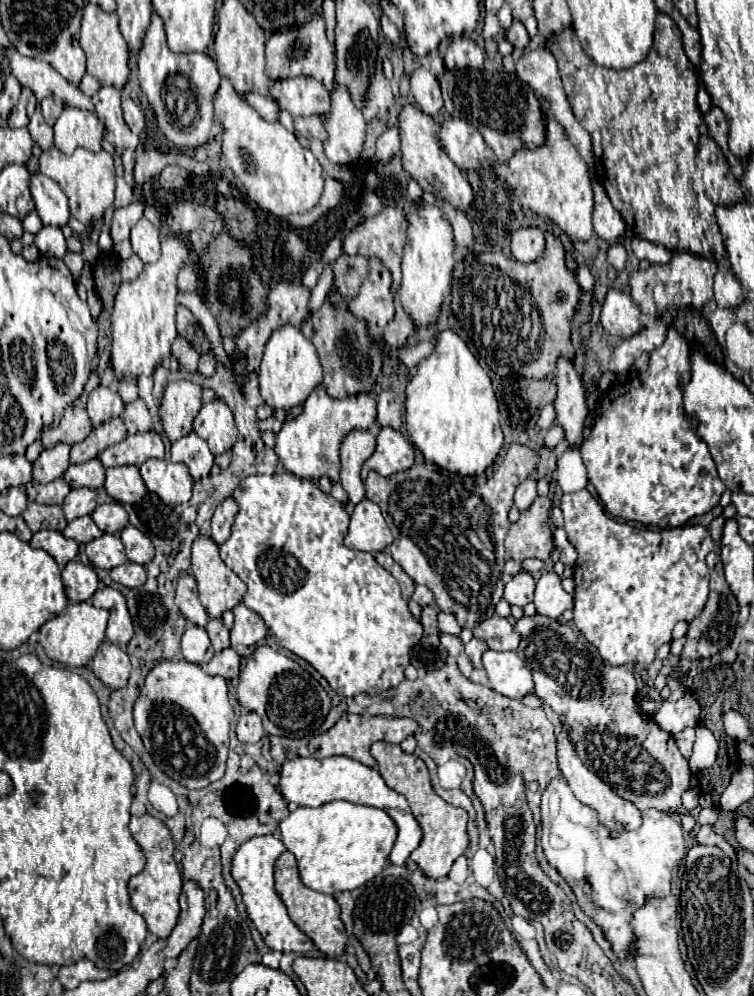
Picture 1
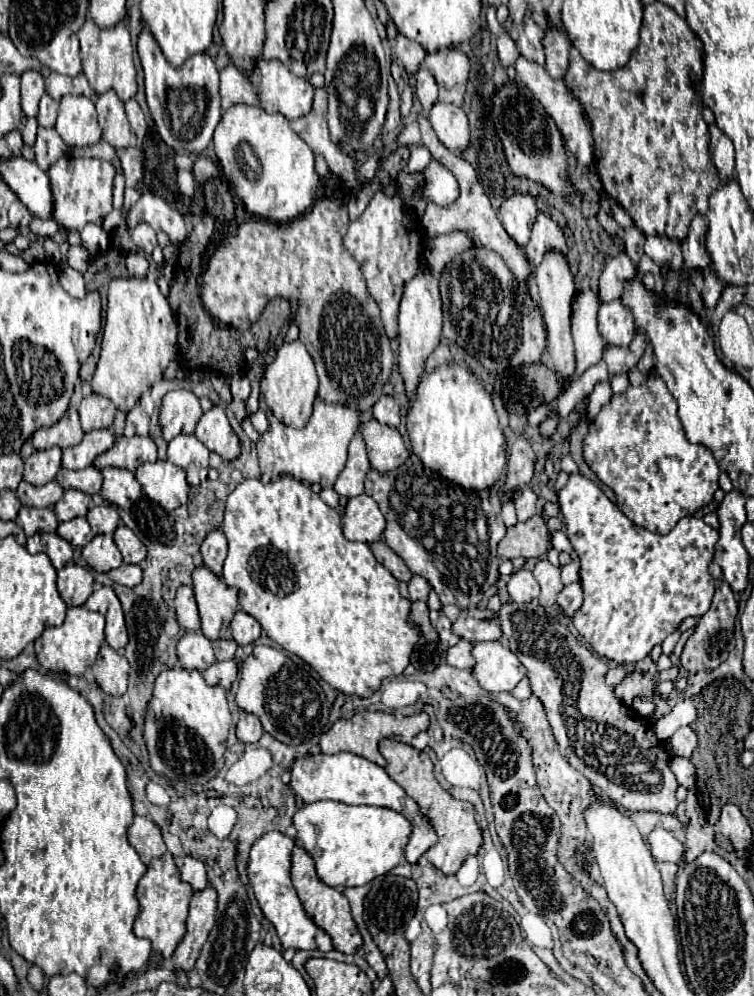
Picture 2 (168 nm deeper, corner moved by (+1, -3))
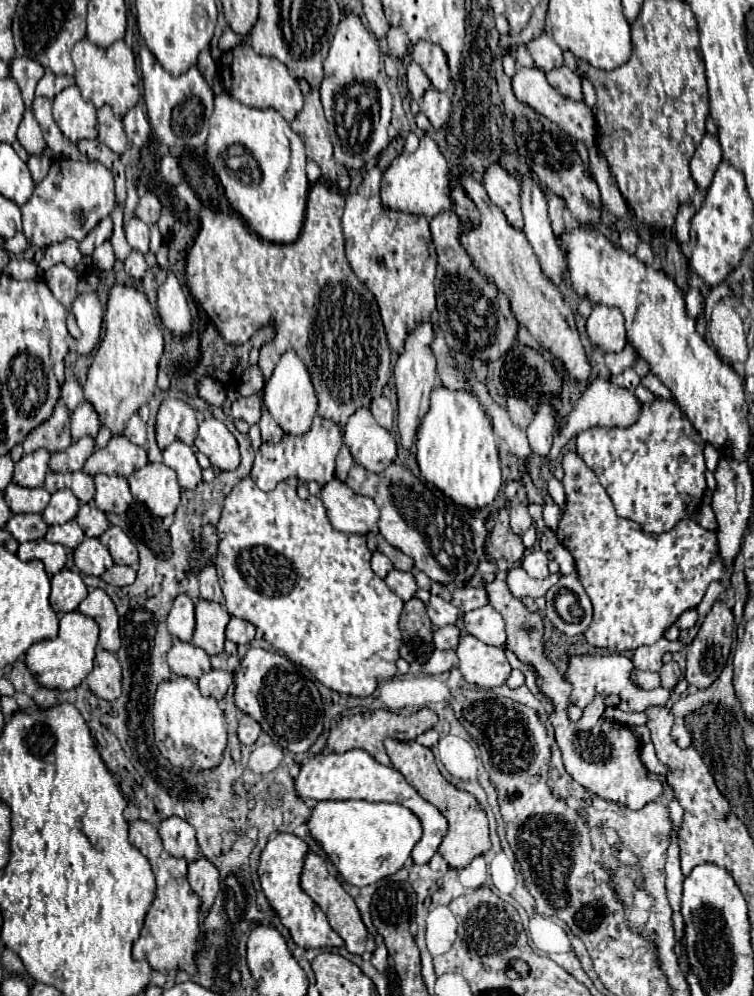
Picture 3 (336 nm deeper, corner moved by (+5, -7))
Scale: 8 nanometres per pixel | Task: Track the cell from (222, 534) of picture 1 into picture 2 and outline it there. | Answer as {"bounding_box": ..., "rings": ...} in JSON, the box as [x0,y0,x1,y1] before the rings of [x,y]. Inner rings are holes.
{"bounding_box":[201,529,227,575],"rings":[[[213,529],[211,533],[207,533],[203,545],[201,545],[201,555],[203,555],[203,563],[217,575],[221,575],[221,567],[223,561],[227,557],[227,539],[223,529]]]}

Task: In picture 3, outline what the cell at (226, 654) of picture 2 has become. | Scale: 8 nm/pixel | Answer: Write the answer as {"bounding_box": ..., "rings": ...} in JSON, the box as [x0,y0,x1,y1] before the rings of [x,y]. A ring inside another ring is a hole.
{"bounding_box":[211,653,239,673],"rings":[[[219,653],[219,655],[211,657],[211,665],[213,665],[213,669],[235,673],[239,669],[239,657],[229,655],[229,653]]]}

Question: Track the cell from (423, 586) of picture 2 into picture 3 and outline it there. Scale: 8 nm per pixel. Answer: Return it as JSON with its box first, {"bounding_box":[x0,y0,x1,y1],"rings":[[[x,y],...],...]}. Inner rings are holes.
{"bounding_box":[385,567,417,601],"rings":[[[395,567],[387,573],[385,583],[387,583],[389,589],[391,589],[395,595],[399,595],[403,601],[409,601],[409,599],[415,595],[415,591],[417,591],[417,583],[415,583],[413,573],[403,573],[403,571],[395,569]]]}

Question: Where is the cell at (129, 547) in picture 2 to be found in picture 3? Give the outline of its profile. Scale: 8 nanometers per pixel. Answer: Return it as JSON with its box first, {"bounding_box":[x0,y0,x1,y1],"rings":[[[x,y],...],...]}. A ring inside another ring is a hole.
{"bounding_box":[101,525,137,565],"rings":[[[111,525],[101,537],[101,543],[109,549],[113,561],[117,565],[135,565],[137,563],[137,547],[133,541],[123,533],[121,527]]]}

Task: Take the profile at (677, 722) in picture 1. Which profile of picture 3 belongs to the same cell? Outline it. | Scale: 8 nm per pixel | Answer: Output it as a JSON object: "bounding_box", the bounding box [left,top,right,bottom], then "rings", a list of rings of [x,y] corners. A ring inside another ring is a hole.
{"bounding_box":[641,743,667,775],"rings":[[[647,743],[641,747],[641,761],[643,765],[653,771],[653,773],[659,773],[659,775],[665,775],[667,773],[667,767],[657,759],[655,755],[655,749],[653,749],[653,743]]]}

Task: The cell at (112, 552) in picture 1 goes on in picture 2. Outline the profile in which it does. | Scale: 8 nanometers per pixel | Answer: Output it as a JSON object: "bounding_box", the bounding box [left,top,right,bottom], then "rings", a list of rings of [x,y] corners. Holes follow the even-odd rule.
{"bounding_box":[83,535,123,573],"rings":[[[97,535],[91,543],[83,547],[83,559],[89,563],[91,569],[99,573],[107,573],[123,563],[121,553],[109,535]]]}

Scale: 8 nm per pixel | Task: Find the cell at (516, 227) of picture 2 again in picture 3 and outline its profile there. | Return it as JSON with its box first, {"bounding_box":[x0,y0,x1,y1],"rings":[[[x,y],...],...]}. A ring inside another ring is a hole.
{"bounding_box":[483,163,523,229],"rings":[[[491,163],[483,173],[483,185],[489,193],[489,199],[501,207],[507,221],[523,229],[523,215],[521,215],[521,201],[519,201],[519,183],[499,165]]]}

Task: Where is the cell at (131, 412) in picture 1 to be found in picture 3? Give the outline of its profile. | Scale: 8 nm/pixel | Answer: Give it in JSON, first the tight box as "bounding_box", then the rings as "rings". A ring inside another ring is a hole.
{"bounding_box":[123,413,145,445],"rings":[[[135,413],[129,421],[127,421],[127,427],[123,431],[123,435],[135,443],[135,445],[145,445],[145,421],[141,421],[141,417]]]}

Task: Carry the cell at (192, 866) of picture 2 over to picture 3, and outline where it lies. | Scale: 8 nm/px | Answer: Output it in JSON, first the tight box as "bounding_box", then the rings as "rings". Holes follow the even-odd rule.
{"bounding_box":[159,817,199,861],"rings":[[[167,817],[159,823],[159,835],[163,839],[163,847],[173,857],[185,857],[187,861],[195,861],[199,857],[199,845],[195,837],[195,829],[179,817]]]}

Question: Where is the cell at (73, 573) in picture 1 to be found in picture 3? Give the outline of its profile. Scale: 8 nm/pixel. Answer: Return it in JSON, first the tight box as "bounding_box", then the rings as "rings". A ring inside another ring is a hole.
{"bounding_box":[51,569,87,613],"rings":[[[61,569],[57,575],[51,577],[51,607],[57,613],[75,611],[77,605],[87,597],[87,587],[79,573]]]}

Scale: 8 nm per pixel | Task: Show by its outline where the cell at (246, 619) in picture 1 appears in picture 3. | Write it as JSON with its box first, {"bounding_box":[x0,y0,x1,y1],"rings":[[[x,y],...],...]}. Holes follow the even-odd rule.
{"bounding_box":[227,617,255,645],"rings":[[[231,617],[227,623],[227,639],[231,639],[237,645],[247,645],[255,637],[255,625],[251,625],[245,619]]]}

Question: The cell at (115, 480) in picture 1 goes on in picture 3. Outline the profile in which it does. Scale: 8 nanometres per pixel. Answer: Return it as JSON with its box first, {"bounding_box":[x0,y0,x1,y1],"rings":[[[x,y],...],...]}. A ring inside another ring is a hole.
{"bounding_box":[95,475,133,513],"rings":[[[95,475],[95,507],[103,513],[125,513],[133,501],[129,483],[117,475]]]}

